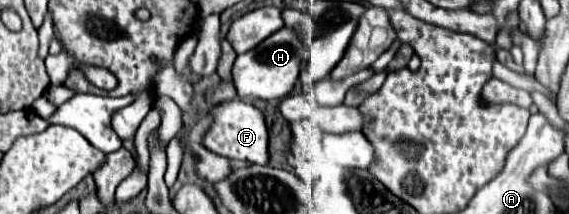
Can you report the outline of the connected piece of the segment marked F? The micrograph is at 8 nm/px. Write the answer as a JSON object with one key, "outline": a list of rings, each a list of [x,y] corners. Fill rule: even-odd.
{"outline":[[[230,100],[226,104],[218,104],[214,110],[214,124],[208,128],[204,134],[204,146],[210,148],[212,152],[232,158],[232,160],[244,160],[252,164],[262,164],[266,166],[270,162],[268,154],[268,126],[264,120],[264,114],[242,100]],[[218,116],[218,118],[216,118]]]}

